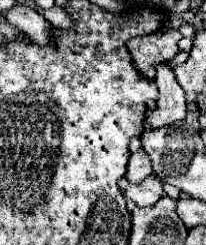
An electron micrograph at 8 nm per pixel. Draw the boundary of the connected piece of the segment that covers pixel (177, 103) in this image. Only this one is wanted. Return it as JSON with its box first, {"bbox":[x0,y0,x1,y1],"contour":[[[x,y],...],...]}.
{"bbox":[148,64,186,128],"contour":[[[158,64],[154,68],[160,96],[156,100],[156,108],[148,116],[148,122],[152,124],[152,128],[162,128],[186,118],[186,98],[184,90],[174,78],[172,68],[168,68],[166,64]]]}

